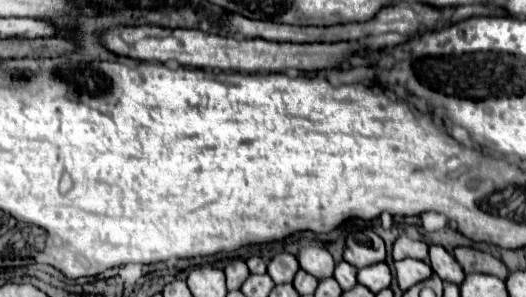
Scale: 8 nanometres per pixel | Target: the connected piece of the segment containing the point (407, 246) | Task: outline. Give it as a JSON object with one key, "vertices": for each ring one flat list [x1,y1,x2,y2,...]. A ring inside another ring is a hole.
{"vertices":[[398,236,392,246,392,258,394,260,416,258,428,262,428,244,422,240,412,240,408,236]]}

